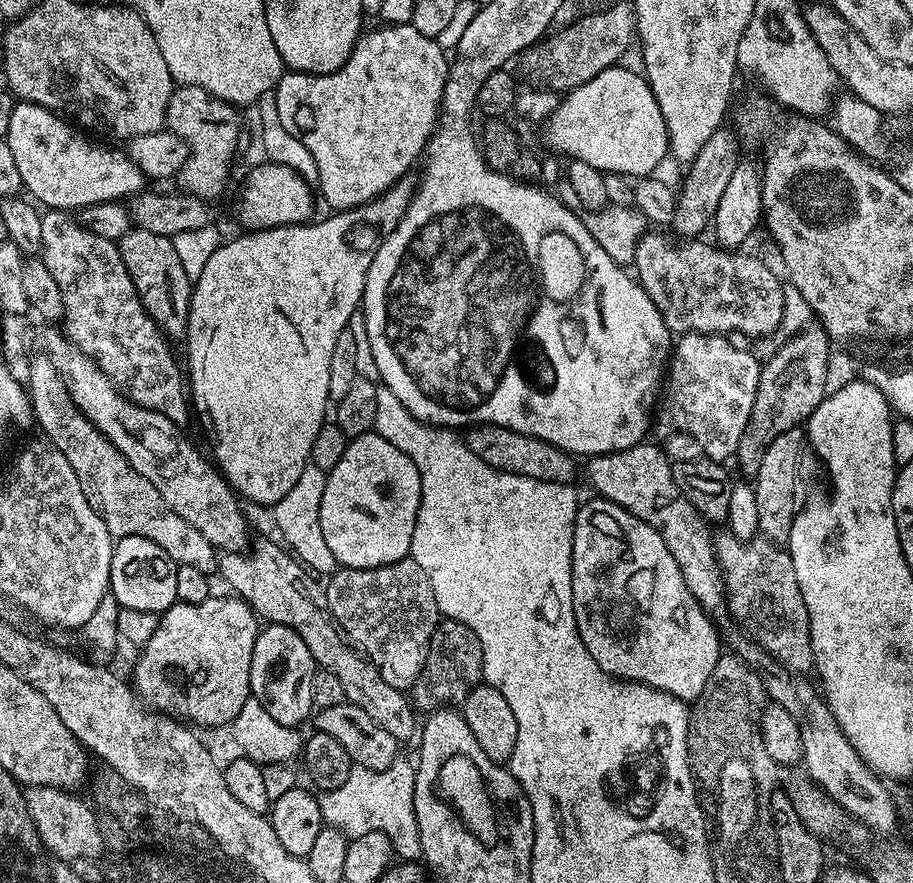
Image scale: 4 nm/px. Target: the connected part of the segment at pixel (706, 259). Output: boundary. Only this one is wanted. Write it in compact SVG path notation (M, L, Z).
M645 231L636 247L634 261L635 279L646 290L650 302L658 306L658 314L662 314L669 332L741 332L744 336L768 336L779 329L784 309L785 285L776 281L775 274L762 261L755 260L752 256L743 256L744 252L740 250L729 250L712 242L703 244L703 239L700 238L688 238L681 242L669 236Z

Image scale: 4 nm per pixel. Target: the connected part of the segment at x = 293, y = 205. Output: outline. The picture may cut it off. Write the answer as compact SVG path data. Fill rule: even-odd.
M263 162L256 167L245 184L238 210L238 220L245 231L281 228L307 223L313 216L314 198L307 179L293 168L282 164Z

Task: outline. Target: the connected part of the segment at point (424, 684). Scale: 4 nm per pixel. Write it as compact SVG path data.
M441 619L430 638L425 664L410 692L413 705L421 713L463 705L465 698L483 681L482 642L478 642L478 634L470 626L460 628L461 624L457 620Z

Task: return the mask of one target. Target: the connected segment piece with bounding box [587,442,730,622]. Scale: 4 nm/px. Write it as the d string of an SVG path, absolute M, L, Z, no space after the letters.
M641 442L621 452L605 452L602 456L593 456L587 461L588 480L597 497L609 500L622 506L634 518L646 522L658 534L662 534L662 542L666 542L666 550L674 554L674 562L678 562L678 570L682 570L682 578L686 578L686 586L690 594L704 607L713 621L728 620L728 601L724 590L724 576L720 573L720 563L716 557L716 545L713 533L708 533L709 521L701 516L690 498L678 490L678 482L674 482L673 462L659 443Z

